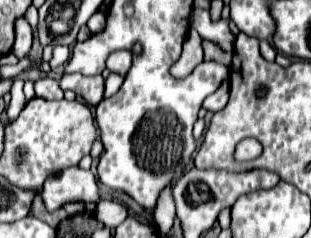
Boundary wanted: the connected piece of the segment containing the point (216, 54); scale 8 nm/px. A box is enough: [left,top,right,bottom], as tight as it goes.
[202,40,232,68]

